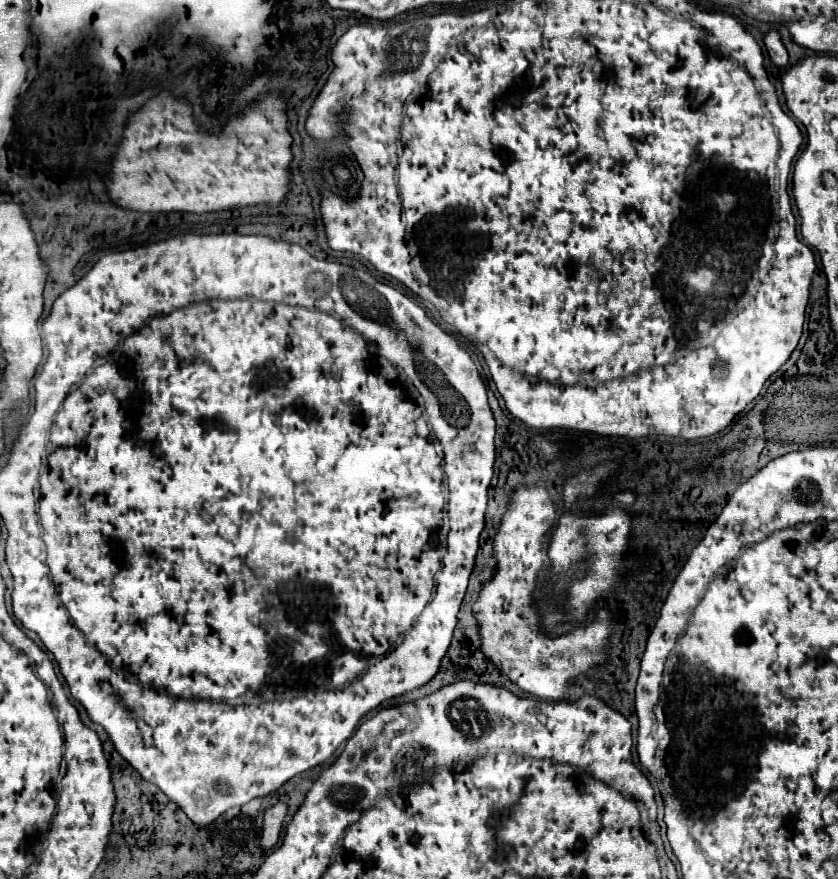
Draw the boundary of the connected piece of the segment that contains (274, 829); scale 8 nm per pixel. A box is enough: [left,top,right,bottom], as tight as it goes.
[261,803,287,849]

